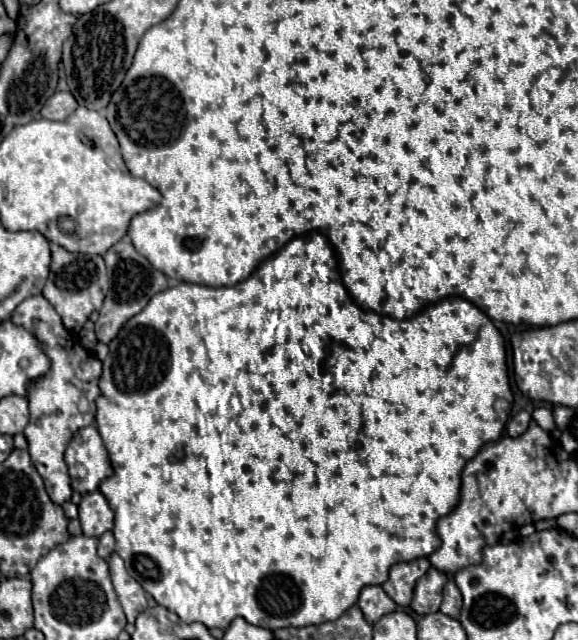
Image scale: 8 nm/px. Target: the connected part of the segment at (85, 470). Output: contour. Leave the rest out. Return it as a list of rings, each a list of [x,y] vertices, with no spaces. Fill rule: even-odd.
[[[93,425],[73,435],[65,451],[65,463],[69,467],[71,487],[81,495],[99,489],[99,483],[113,473],[107,449]]]

